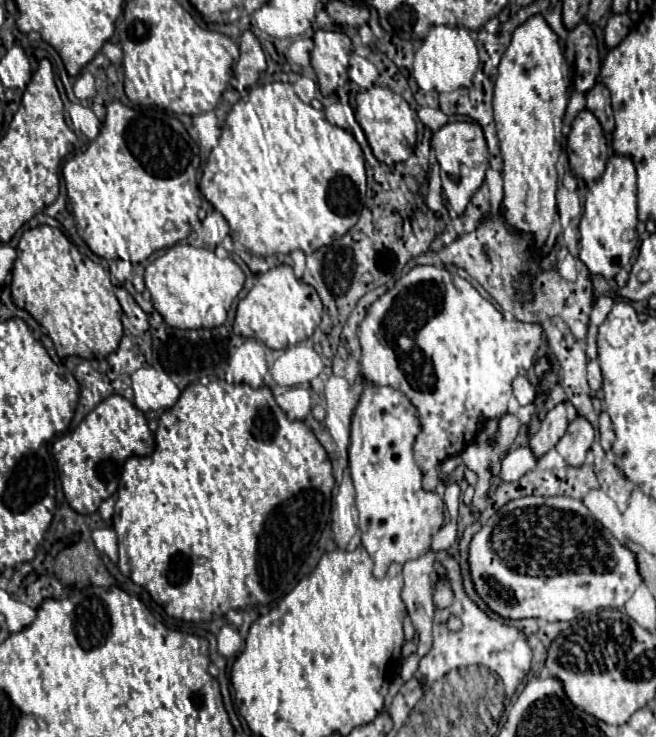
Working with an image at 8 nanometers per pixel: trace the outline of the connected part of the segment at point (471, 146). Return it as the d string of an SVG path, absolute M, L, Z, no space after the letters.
M451 122L433 134L431 146L441 164L441 182L447 200L457 216L461 216L471 200L471 196L481 188L487 170L487 142L483 130L475 122Z

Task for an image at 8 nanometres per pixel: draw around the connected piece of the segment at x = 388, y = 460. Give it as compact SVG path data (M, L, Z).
M365 384L359 404L351 418L351 444L349 444L349 474L355 486L355 506L359 512L359 530L363 548L375 562L373 576L383 578L389 564L405 564L423 556L431 548L431 538L443 526L443 500L437 492L427 492L423 488L423 472L413 460L413 442L421 432L415 406L403 396L403 392L391 386Z

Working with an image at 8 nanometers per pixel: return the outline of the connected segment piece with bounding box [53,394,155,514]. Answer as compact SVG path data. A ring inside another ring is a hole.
M123 396L105 398L73 432L59 436L53 444L53 456L69 506L79 514L97 512L99 504L115 494L125 460L131 456L149 456L153 450L155 438L151 438L145 414Z

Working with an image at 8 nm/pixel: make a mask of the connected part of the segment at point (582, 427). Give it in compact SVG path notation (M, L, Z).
M575 418L571 422L571 434L567 432L559 440L557 450L571 466L583 466L593 440L595 440L593 426L585 418Z

